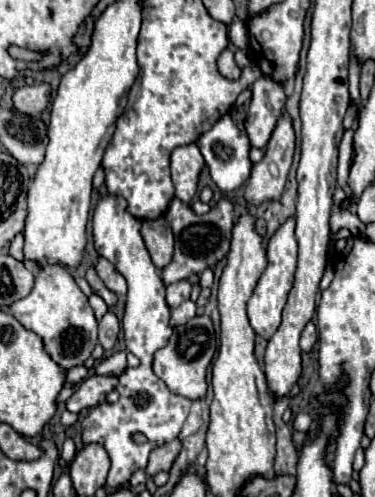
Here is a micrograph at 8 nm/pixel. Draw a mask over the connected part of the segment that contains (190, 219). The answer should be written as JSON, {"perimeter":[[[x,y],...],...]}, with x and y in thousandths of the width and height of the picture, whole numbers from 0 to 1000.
{"perimeter":[[[464,398],[453,406],[437,439],[448,443],[448,451],[464,467],[464,515],[459,515],[453,531],[427,543],[432,567],[443,575],[480,567],[491,559],[507,559],[512,551],[539,551],[549,539],[565,539],[587,519],[597,519],[608,511],[613,467],[619,467],[619,451],[624,451],[624,419],[619,419],[619,406],[608,406],[603,398],[592,398],[555,431],[539,431],[539,435],[528,435],[507,419],[507,410]]]}

